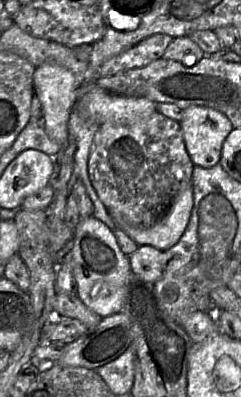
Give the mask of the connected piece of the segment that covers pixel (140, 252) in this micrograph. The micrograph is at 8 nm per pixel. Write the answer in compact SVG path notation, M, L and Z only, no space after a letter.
M140 245L128 256L131 271L144 282L154 284L164 271L164 251Z

